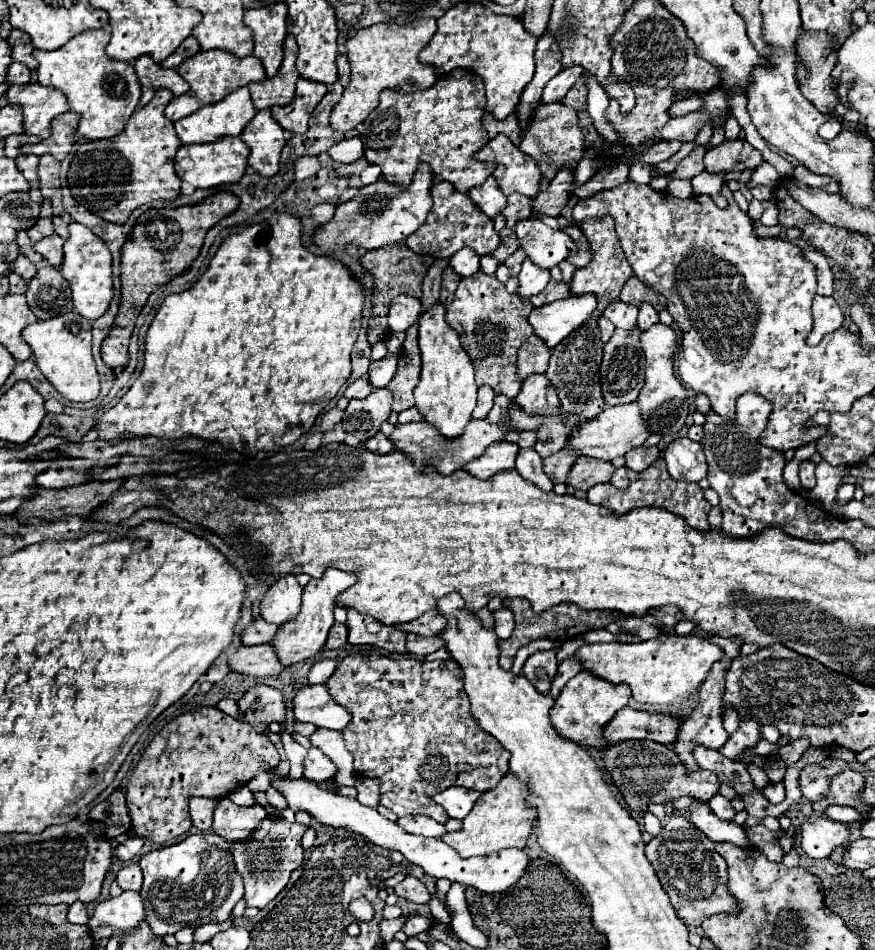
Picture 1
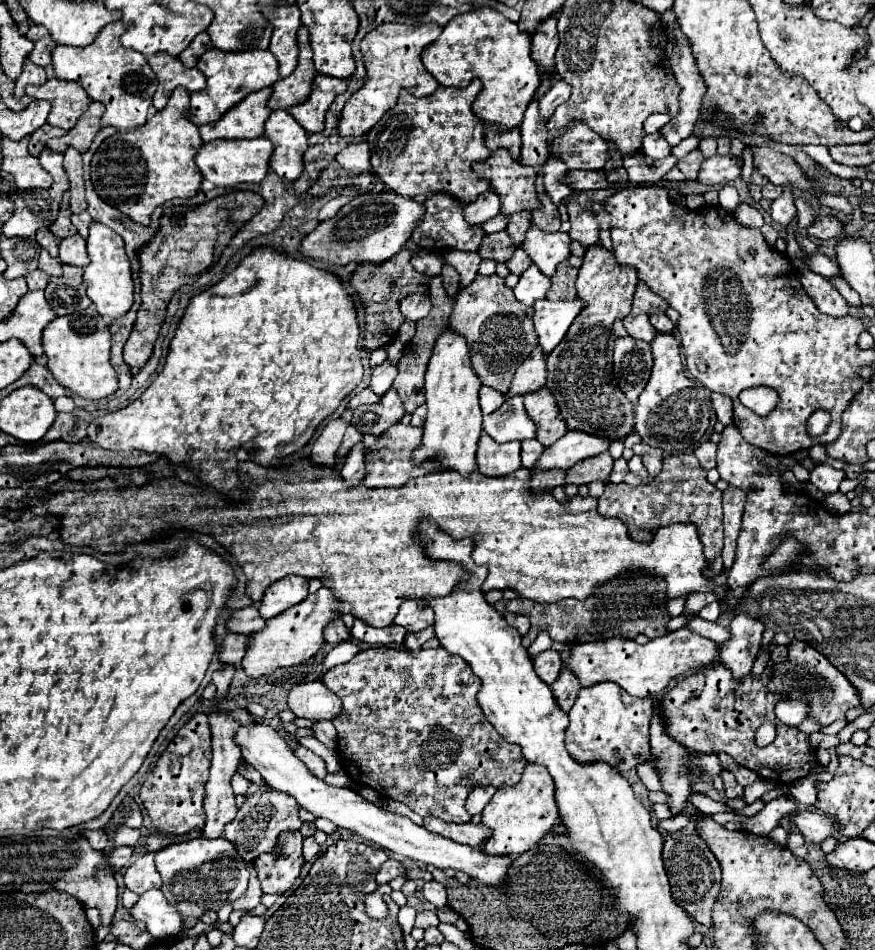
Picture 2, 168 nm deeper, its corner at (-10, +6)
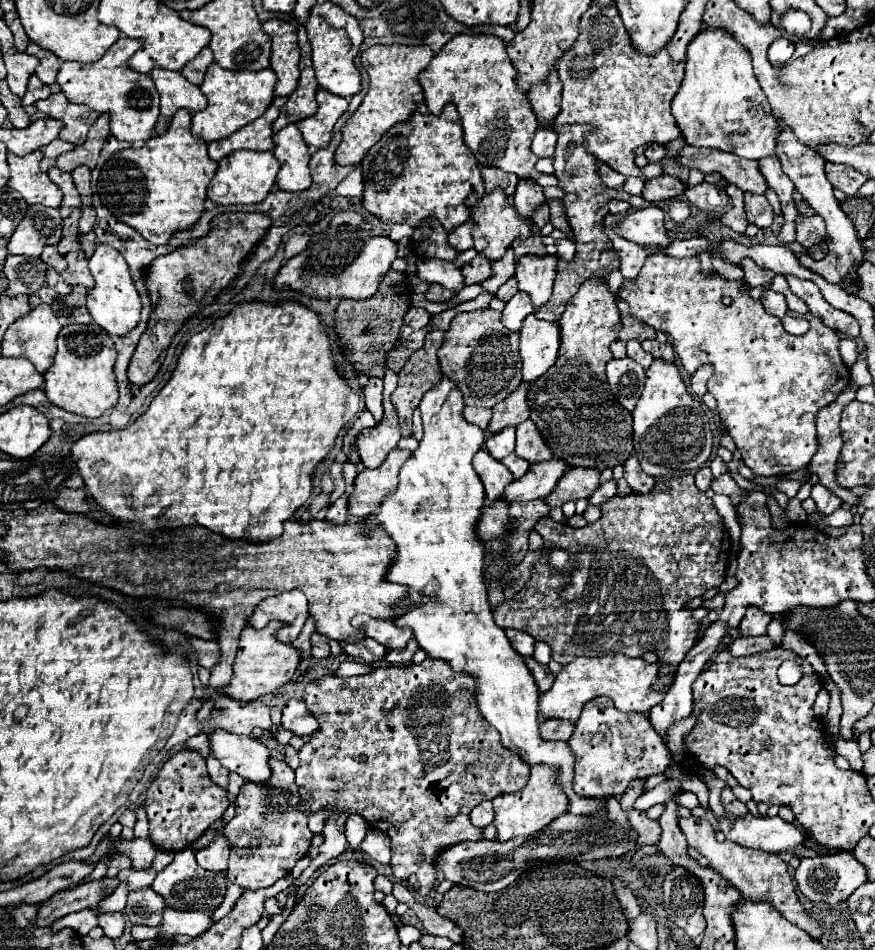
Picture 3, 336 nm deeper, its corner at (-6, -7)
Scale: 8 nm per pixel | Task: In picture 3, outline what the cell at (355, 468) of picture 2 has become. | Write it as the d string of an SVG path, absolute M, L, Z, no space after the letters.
M341 496L335 504L331 504L325 518L327 518L327 522L343 524L347 520L347 496Z

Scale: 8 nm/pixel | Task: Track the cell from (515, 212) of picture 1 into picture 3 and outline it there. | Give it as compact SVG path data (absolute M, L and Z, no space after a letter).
M509 248L501 260L493 262L491 264L491 270L493 270L491 276L485 282L481 282L481 286L483 286L483 292L495 294L497 288L501 284L505 284L515 274L515 256L513 256L513 250Z

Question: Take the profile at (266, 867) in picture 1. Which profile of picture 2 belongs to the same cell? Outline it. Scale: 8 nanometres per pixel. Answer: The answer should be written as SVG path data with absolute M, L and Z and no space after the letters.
M287 831L279 837L279 851L263 853L255 859L255 871L263 893L285 893L301 873L305 865L303 857L303 835L301 831Z

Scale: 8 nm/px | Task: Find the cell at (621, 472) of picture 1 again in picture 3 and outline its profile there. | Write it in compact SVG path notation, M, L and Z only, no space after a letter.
M609 480L609 482L601 484L601 486L595 490L595 494L589 498L589 504L591 504L591 506L599 506L599 504L603 504L605 500L613 498L615 492L617 492L617 484L615 484L613 480Z

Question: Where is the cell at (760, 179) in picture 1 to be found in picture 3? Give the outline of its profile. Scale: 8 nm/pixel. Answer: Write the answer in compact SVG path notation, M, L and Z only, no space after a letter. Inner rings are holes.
M647 206L635 212L629 212L625 220L615 228L615 232L637 244L657 244L661 250L655 256L649 256L641 274L635 282L625 282L619 298L627 300L631 316L659 328L671 336L673 348L683 364L683 368L693 374L699 366L711 364L713 378L707 382L707 390L715 396L719 404L719 416L729 436L733 438L737 450L741 452L743 462L759 476L779 476L795 470L803 470L813 454L817 452L817 432L815 416L817 412L835 402L835 398L849 384L849 370L839 356L839 334L823 326L811 312L801 318L811 322L811 328L803 336L793 336L785 332L781 320L765 312L763 304L749 298L749 290L741 292L741 280L729 282L719 274L705 276L699 272L697 258L671 258L665 254L669 246L669 236L663 226L663 210L657 206ZM729 296L733 302L727 306L723 298Z

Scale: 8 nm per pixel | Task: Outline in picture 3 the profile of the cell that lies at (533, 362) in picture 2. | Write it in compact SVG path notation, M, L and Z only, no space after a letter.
M521 384L517 392L509 394L503 402L493 406L493 416L485 436L493 436L495 432L501 432L503 428L509 428L509 426L519 426L523 420L529 418L527 388L529 384Z

